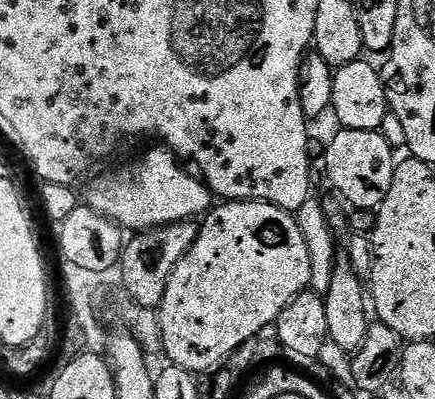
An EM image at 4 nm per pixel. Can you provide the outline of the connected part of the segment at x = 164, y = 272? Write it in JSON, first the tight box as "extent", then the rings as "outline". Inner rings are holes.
{"extent":[120,220,199,310],"outline":[[[181,220],[175,224],[165,224],[159,228],[149,228],[147,232],[131,235],[125,241],[120,261],[122,284],[126,287],[129,299],[134,304],[157,310],[162,304],[164,290],[172,270],[184,258],[184,254],[196,242],[199,225],[194,220]]]}

